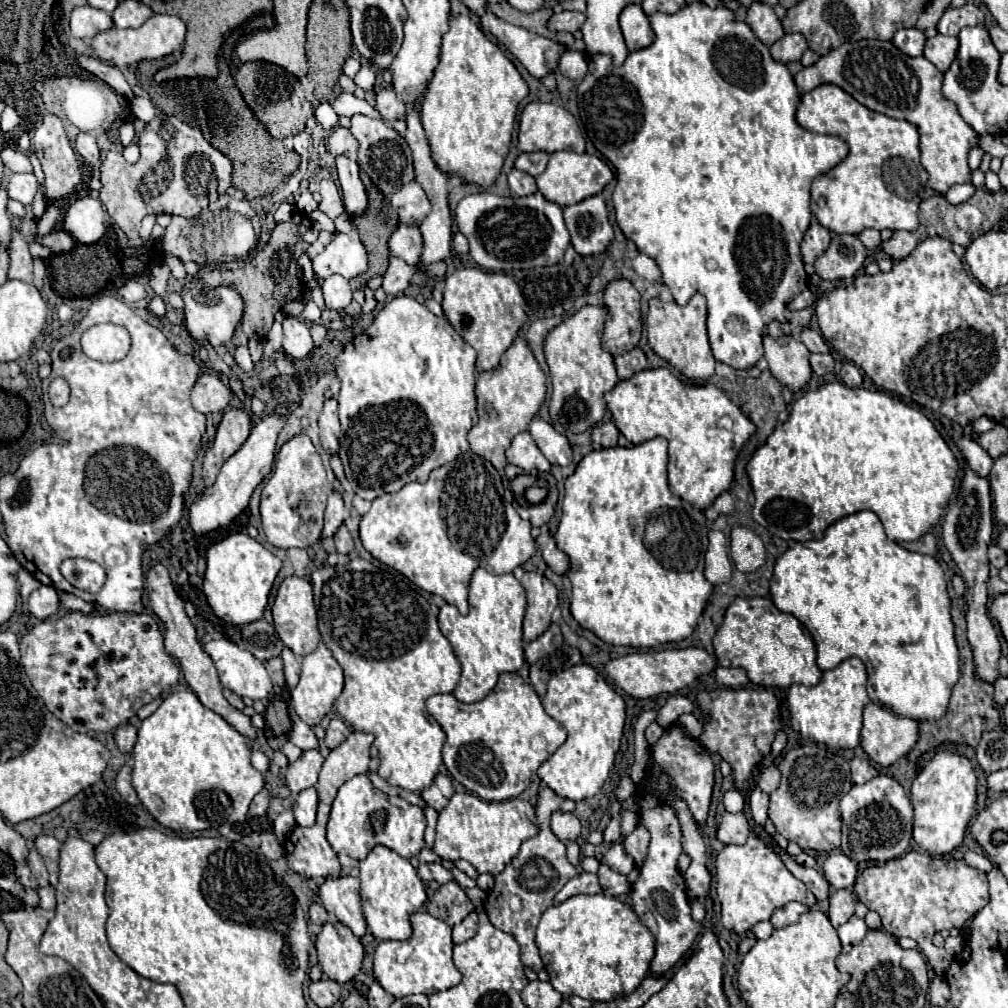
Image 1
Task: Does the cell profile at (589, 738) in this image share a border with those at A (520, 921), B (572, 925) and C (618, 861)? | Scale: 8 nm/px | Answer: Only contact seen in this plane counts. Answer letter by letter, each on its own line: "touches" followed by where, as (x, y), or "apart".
A: touches (551, 789)
B: apart
C: apart

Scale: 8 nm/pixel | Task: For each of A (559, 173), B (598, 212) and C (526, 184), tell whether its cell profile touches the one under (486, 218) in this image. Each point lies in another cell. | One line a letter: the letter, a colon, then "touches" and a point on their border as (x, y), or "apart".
A: touches (549, 200)
B: touches (565, 225)
C: touches (524, 195)

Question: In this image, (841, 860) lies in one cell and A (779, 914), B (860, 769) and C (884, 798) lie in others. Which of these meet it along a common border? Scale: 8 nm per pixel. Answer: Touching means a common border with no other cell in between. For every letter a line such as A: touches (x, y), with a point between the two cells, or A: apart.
A: apart
B: apart
C: touches (849, 857)

